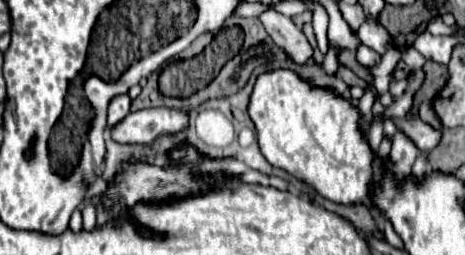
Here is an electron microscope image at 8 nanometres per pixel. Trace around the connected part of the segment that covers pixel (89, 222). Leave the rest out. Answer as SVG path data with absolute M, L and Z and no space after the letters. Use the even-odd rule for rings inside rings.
M86 200L84 208L82 208L82 218L84 218L84 230L92 232L96 228L96 208L92 200Z

